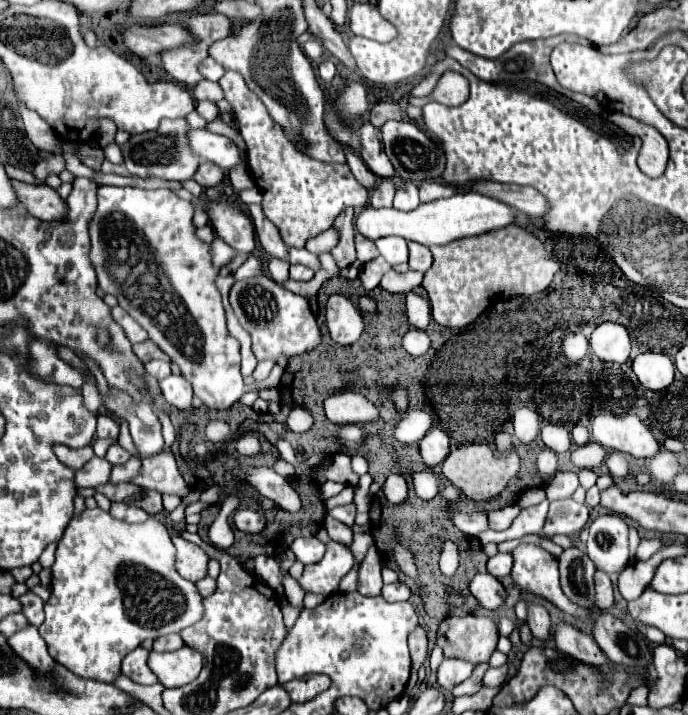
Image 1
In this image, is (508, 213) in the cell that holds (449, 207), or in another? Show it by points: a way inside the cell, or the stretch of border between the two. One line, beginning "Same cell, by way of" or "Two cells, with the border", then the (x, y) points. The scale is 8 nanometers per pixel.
Same cell, by way of (479, 212)

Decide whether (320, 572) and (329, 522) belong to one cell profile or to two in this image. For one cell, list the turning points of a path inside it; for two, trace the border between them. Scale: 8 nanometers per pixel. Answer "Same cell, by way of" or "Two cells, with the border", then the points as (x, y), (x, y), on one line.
Two cells, with the border (323, 527), (326, 529), (326, 532), (328, 532), (328, 536), (330, 536), (332, 540), (335, 540), (336, 542), (341, 542), (346, 546), (350, 546)

